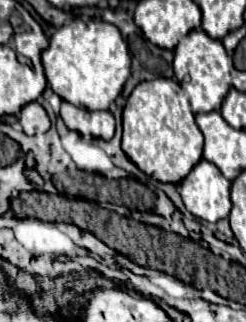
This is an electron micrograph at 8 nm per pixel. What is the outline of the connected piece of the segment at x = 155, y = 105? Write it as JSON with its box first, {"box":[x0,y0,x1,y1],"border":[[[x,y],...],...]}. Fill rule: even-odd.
{"box":[122,79,204,183],"border":[[[174,79],[142,81],[128,97],[122,113],[122,151],[146,175],[162,183],[180,183],[202,159],[204,137],[194,121],[188,97]]]}

